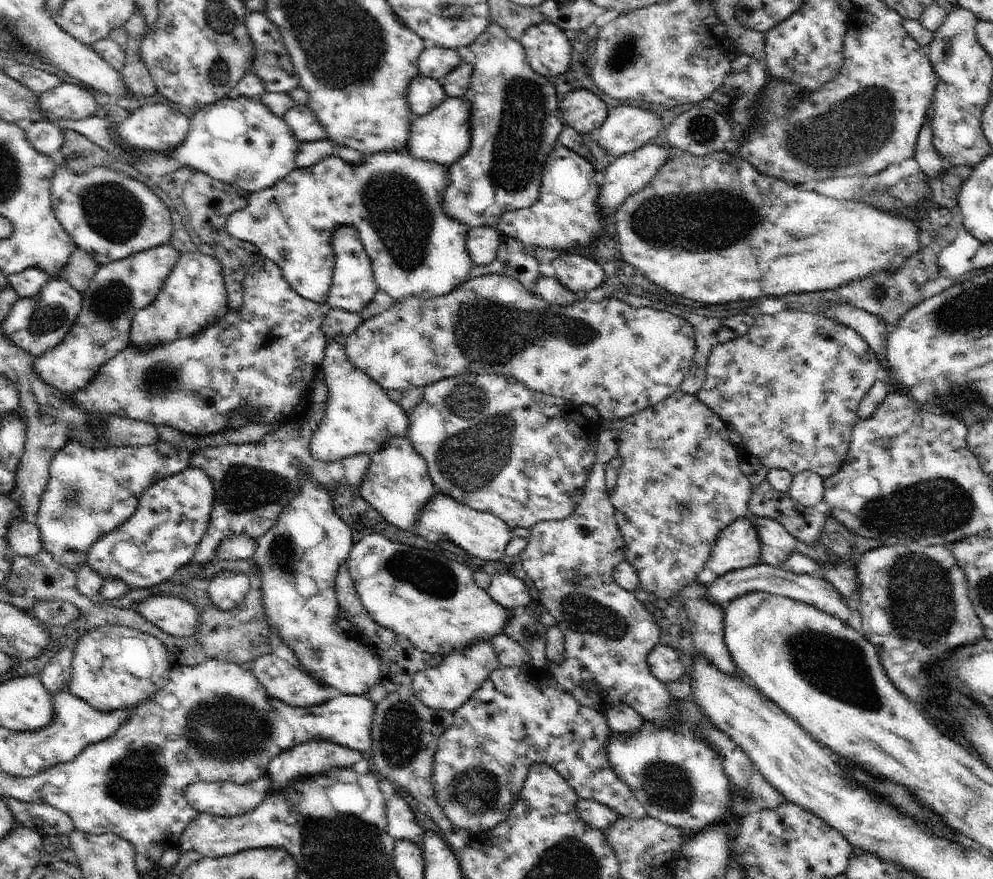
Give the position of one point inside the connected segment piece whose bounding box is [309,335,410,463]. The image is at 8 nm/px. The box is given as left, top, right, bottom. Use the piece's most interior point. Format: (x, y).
(359, 417)

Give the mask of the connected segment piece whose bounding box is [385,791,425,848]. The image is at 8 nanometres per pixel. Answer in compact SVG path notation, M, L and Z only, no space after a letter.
M396 791L385 803L387 814L387 833L396 840L411 840L421 848L425 830L418 825L414 812Z

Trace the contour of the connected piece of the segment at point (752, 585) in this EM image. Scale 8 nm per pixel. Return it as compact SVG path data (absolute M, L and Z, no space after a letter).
M758 562L756 565L745 569L728 572L724 576L718 577L712 583L706 584L707 599L720 606L727 606L732 600L745 594L762 591L773 595L780 595L794 600L800 600L806 604L814 605L817 609L825 610L837 616L845 623L850 618L850 607L846 601L841 599L839 592L827 583L820 576L799 575L790 571L785 571L782 567L775 567L766 562Z

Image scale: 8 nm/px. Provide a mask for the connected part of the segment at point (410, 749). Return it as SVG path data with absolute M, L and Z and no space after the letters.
M400 637L389 649L378 655L381 662L380 682L387 690L387 696L375 708L372 733L372 746L368 754L373 772L382 778L396 782L426 808L427 815L438 826L438 834L453 850L462 850L468 846L471 832L455 827L445 816L441 804L435 795L433 764L437 751L438 739L452 726L453 712L434 710L422 704L413 691L413 676L417 672L432 669L442 664L443 656L422 652L410 640Z

